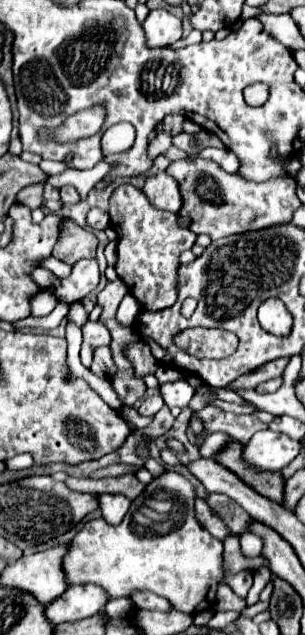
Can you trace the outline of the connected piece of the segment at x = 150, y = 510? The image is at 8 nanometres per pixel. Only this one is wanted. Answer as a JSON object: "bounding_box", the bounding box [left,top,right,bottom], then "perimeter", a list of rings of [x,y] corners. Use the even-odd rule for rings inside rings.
{"bounding_box":[63,471,253,615],"perimeter":[[[165,471],[131,503],[129,513],[119,525],[109,525],[105,519],[87,521],[73,537],[67,555],[63,555],[67,583],[99,585],[107,591],[109,599],[131,597],[131,591],[151,591],[169,599],[175,610],[191,615],[213,607],[221,579],[227,579],[231,589],[245,599],[253,583],[251,571],[241,571],[239,575],[223,573],[223,543],[195,519],[193,499],[191,483],[175,471]]]}

